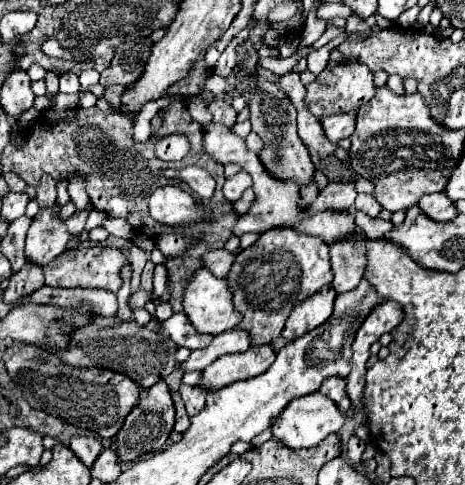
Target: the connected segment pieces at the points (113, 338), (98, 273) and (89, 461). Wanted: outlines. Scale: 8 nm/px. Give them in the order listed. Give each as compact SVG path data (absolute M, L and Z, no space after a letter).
M92 318L88 326L78 330L72 336L70 350L56 350L58 356L72 366L98 366L114 372L122 372L130 376L140 388L150 388L154 382L166 378L176 366L176 350L178 344L158 336L158 320L150 320L146 326L138 326L136 320L120 320L112 318Z
M94 246L94 248L74 248L62 252L58 258L54 258L50 264L46 264L44 276L46 276L46 286L52 288L104 288L110 292L118 292L122 286L122 278L118 274L120 266L126 262L124 254L116 248L106 248L106 246Z
M80 436L80 438L72 438L70 450L72 450L88 468L92 468L94 460L96 460L98 454L102 452L102 444L100 444L96 438Z

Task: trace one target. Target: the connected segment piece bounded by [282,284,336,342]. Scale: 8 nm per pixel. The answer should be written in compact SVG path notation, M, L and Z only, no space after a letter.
M330 284L330 288L322 288L318 296L312 296L310 300L306 300L306 304L298 304L298 308L294 308L294 312L290 314L290 320L286 322L282 336L288 342L292 342L298 336L306 334L308 330L314 330L316 326L326 322L332 314L334 298L336 298L336 292Z

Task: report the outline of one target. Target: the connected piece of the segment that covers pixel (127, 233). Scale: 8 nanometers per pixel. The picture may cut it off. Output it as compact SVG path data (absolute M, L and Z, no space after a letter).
M106 218L102 222L102 228L106 228L112 236L118 236L118 238L132 238L134 236L134 230L122 218Z

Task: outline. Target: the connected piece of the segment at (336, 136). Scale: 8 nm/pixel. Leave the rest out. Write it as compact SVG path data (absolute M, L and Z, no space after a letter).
M356 112L336 114L336 116L324 116L322 126L326 136L336 144L340 138L350 138L356 124Z

